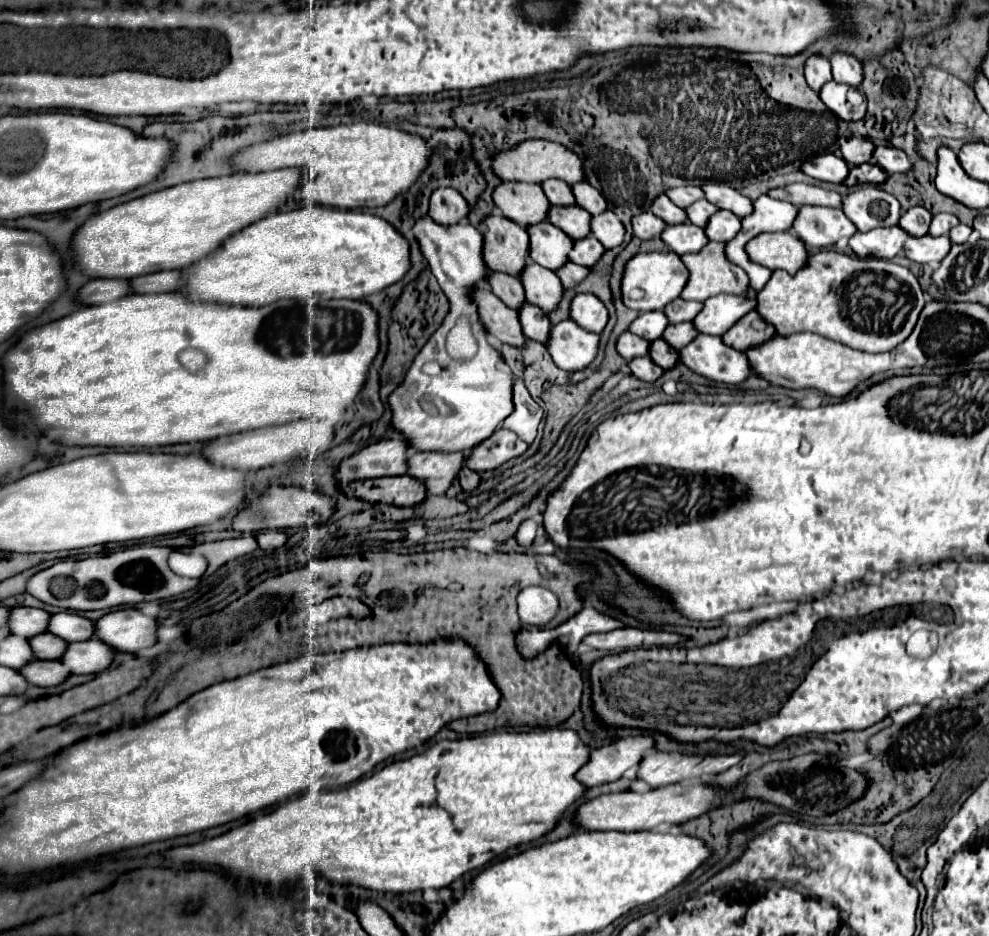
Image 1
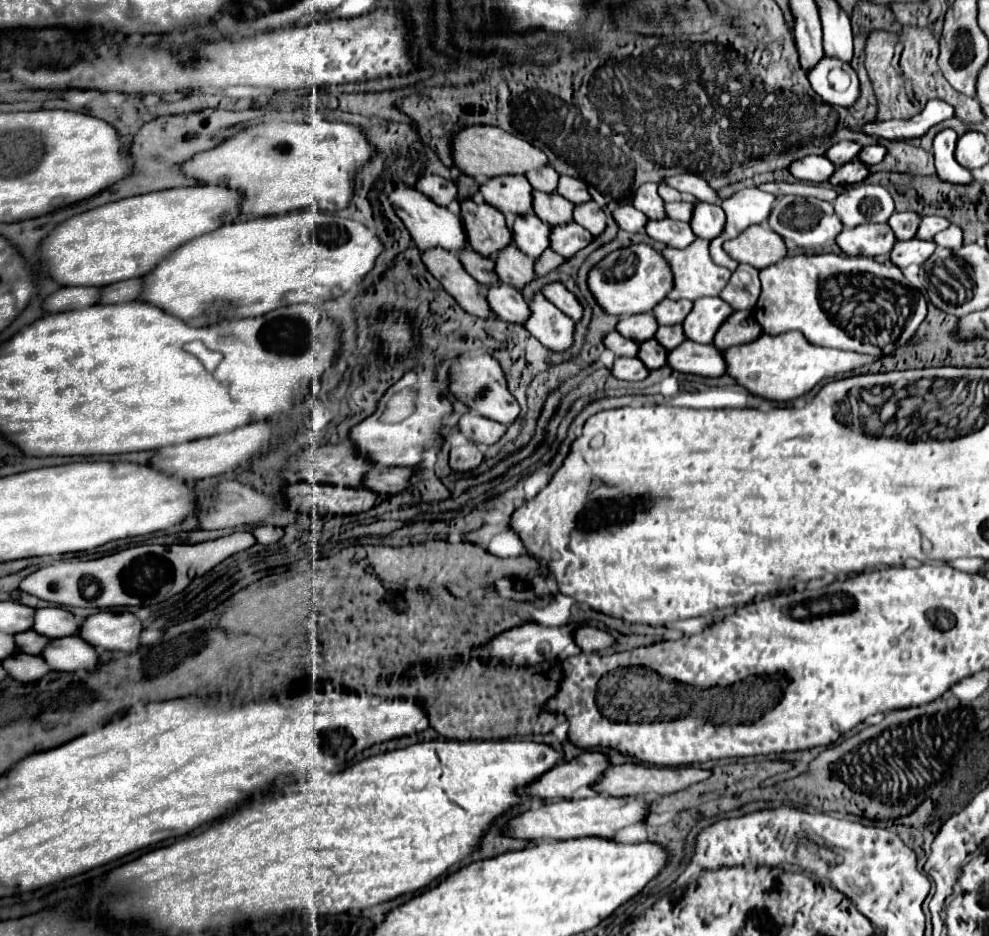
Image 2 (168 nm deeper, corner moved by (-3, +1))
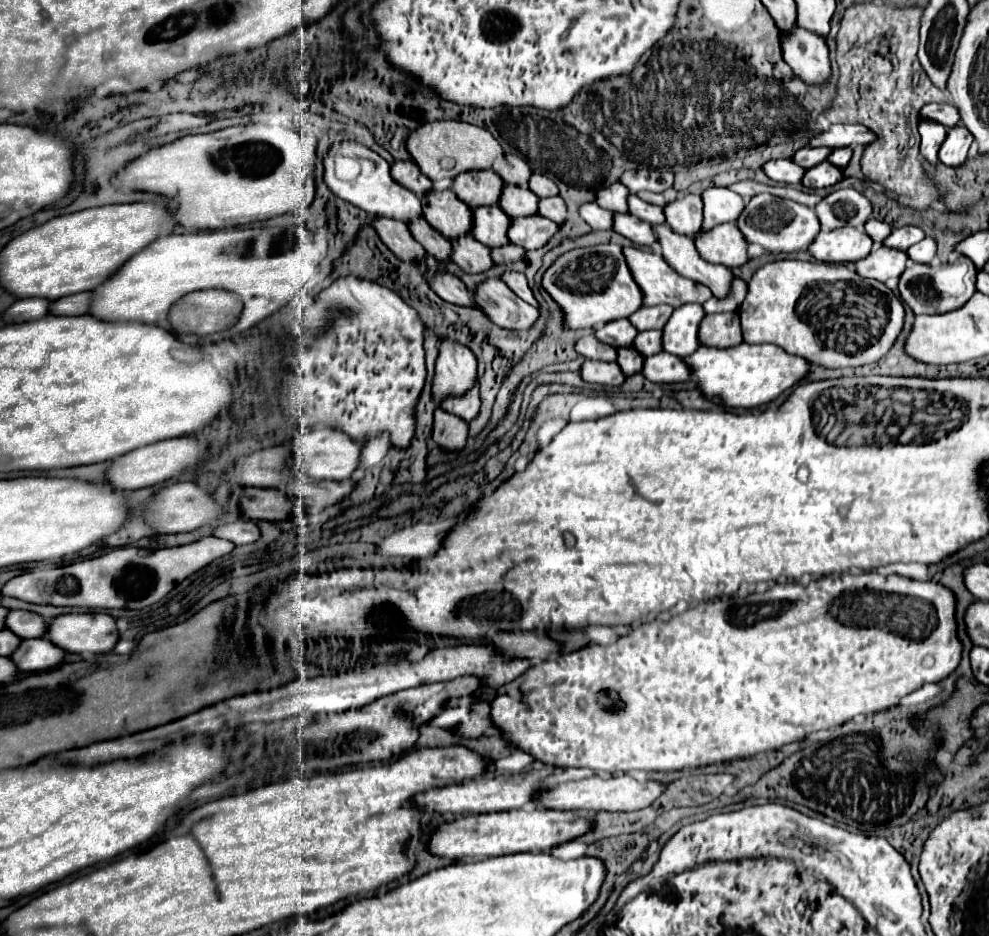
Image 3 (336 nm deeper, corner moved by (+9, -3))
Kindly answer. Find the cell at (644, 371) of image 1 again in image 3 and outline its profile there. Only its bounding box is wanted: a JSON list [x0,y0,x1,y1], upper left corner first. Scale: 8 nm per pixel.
[581,361,625,385]

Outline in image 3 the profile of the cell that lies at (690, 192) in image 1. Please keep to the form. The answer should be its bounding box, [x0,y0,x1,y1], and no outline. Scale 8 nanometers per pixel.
[637,189,675,205]

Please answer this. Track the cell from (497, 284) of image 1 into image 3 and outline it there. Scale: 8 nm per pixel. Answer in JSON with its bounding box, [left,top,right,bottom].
[407,217,451,261]

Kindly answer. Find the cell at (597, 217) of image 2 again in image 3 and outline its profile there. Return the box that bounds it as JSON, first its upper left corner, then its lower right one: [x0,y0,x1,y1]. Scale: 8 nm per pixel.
[539,197,565,225]

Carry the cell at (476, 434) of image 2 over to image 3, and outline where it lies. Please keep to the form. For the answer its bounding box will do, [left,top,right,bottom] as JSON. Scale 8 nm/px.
[441,383,479,421]

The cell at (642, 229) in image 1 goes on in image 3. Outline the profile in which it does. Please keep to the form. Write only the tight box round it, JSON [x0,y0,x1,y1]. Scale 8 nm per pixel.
[579,203,611,229]

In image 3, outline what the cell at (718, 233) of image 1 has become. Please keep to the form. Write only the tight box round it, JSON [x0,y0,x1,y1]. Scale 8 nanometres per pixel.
[663,193,703,237]

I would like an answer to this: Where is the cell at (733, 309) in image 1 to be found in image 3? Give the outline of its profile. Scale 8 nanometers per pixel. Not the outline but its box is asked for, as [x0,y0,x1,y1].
[663,305,705,357]

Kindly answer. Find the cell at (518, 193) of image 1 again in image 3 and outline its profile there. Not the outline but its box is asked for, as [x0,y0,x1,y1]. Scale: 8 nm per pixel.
[453,171,503,207]

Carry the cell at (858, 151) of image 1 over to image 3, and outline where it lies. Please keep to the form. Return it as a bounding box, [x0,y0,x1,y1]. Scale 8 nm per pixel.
[791,147,831,169]

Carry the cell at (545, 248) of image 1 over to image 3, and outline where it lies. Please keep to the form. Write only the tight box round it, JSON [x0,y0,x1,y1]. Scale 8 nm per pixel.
[471,207,511,247]

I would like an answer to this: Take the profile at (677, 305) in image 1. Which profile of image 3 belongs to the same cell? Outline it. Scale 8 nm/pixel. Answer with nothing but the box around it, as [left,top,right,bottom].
[629,305,673,331]

